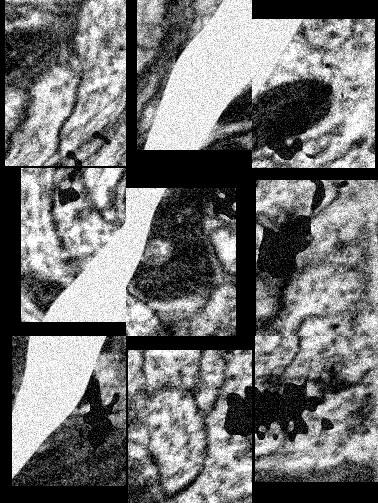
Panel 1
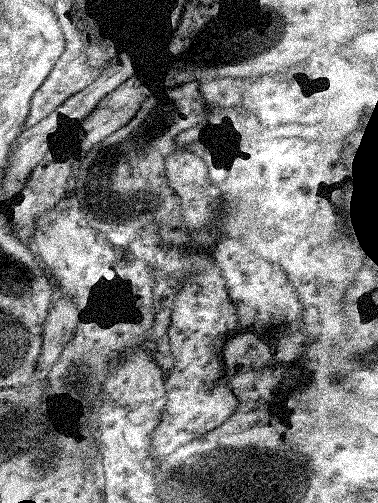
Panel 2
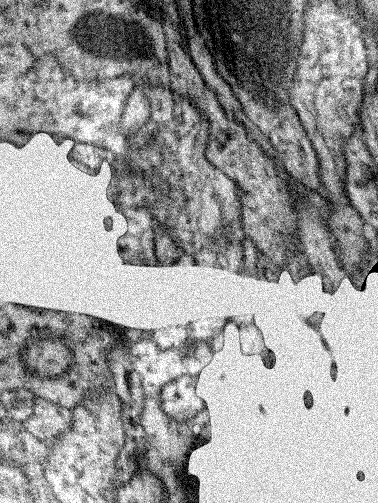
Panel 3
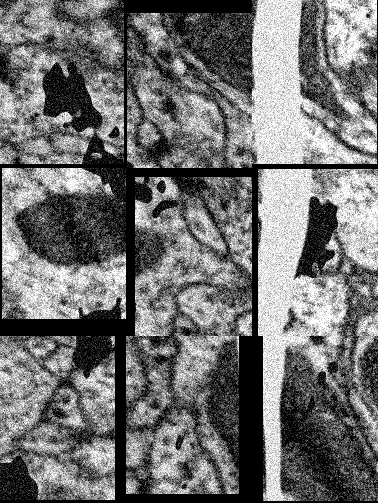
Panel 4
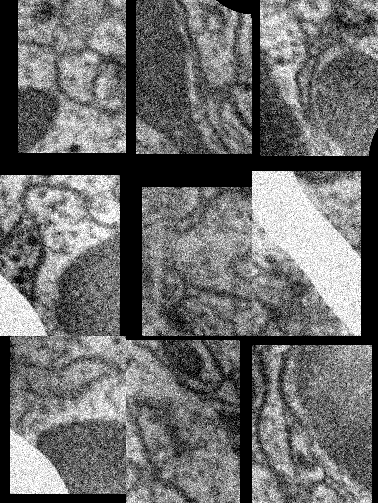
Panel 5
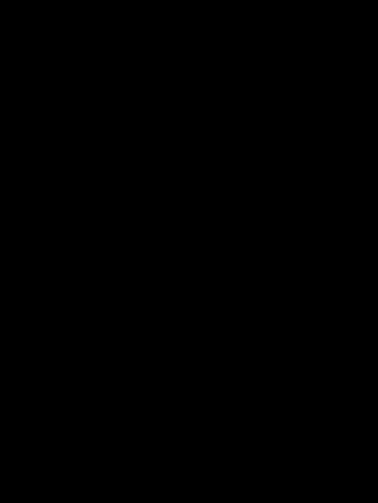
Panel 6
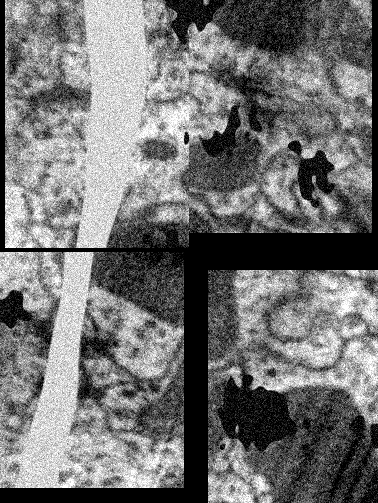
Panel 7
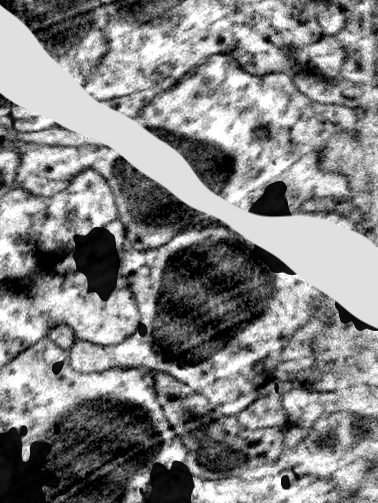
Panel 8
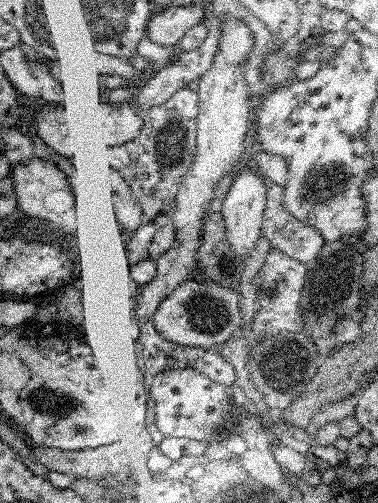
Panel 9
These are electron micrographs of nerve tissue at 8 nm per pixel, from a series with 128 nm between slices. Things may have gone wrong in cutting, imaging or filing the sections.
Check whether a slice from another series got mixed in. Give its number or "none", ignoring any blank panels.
9

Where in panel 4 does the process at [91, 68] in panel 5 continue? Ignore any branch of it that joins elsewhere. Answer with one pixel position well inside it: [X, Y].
[203, 223]

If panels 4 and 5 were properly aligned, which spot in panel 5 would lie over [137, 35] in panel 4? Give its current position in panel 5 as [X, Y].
[272, 428]

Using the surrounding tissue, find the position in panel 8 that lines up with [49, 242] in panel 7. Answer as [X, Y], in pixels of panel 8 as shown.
[340, 215]

